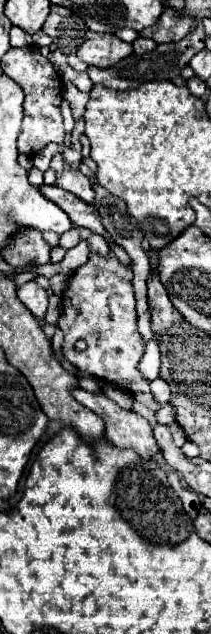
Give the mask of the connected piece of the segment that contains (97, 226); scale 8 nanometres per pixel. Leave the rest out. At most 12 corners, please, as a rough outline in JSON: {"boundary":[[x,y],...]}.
{"boundary":[[38,186],[74,224],[108,238],[92,204],[62,188]]}

